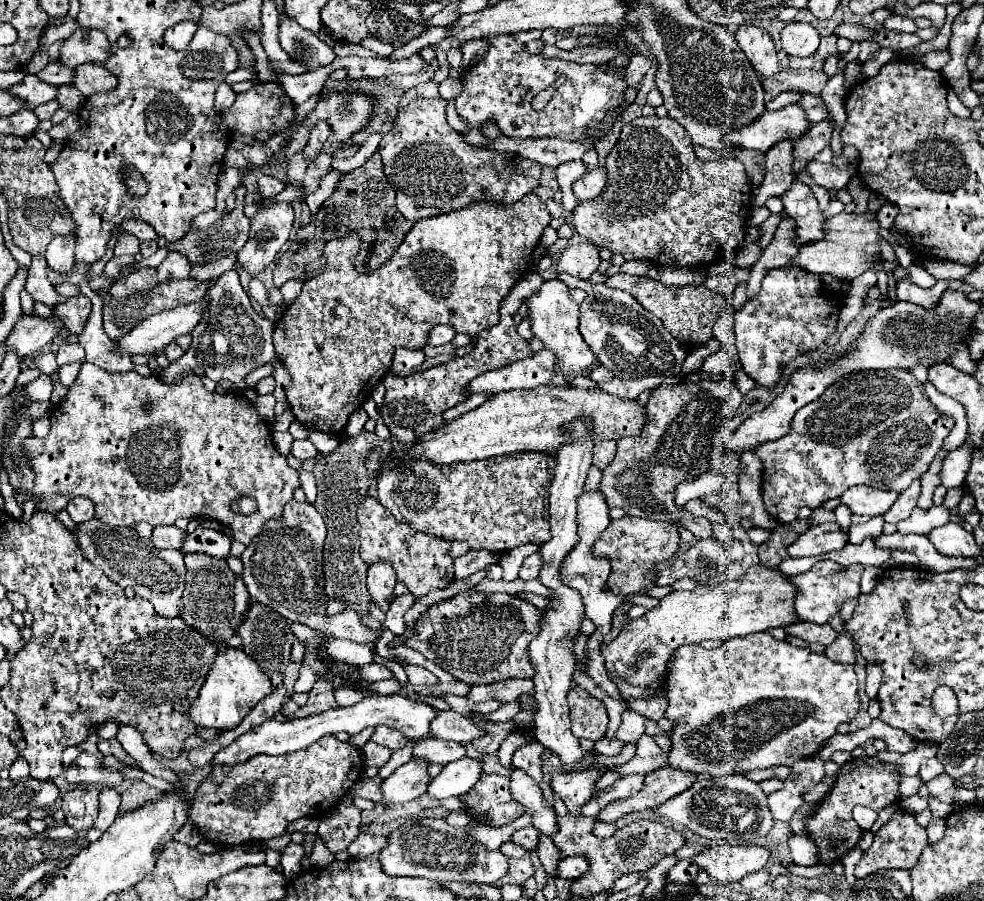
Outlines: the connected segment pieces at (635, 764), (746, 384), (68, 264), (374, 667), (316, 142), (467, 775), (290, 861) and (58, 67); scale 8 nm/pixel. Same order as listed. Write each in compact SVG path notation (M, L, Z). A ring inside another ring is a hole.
M642 735L638 739L638 747L636 747L636 755L620 765L620 767L608 768L600 764L593 764L590 768L602 769L605 772L617 771L622 775L632 775L632 773L652 773L654 769L660 769L660 767L666 767L668 765L668 755L664 751L660 751L660 747L656 745L654 737L652 735Z
M738 371L736 373L736 387L742 391L742 395L746 395L746 393L750 393L752 389L754 389L754 381L744 373L744 371Z
M60 235L54 237L52 243L48 245L48 253L46 253L48 267L52 271L56 271L58 275L72 273L74 265L76 265L74 245L76 245L76 237L60 237Z
M368 663L368 665L360 665L358 667L358 673L364 681L368 683L374 683L374 681L382 681L382 679L392 679L392 671L386 669L384 665L378 665L378 663Z
M318 121L314 125L314 129L310 131L308 145L304 147L304 157L308 157L312 161L322 151L322 145L324 145L324 141L326 141L328 135L330 135L330 125L326 121Z
M462 757L448 763L438 777L432 779L428 793L436 799L466 795L482 775L482 761L472 757Z
M292 842L281 852L280 864L287 880L290 881L300 875L300 859L304 853L301 845Z
M50 61L40 73L38 77L42 81L48 81L52 85L72 85L74 83L74 69L66 67L64 63L58 61Z

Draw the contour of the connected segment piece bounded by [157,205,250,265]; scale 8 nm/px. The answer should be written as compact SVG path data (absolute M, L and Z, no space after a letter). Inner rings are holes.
M238 205L238 207L234 207L232 213L224 215L220 221L212 223L208 229L190 229L190 233L186 233L186 237L182 237L180 241L174 241L174 243L169 243L164 237L158 236L157 242L160 247L166 247L168 251L186 255L190 265L206 265L206 263L222 259L230 253L240 251L244 247L244 243L248 241L248 229L250 229L250 219L242 213L242 207Z

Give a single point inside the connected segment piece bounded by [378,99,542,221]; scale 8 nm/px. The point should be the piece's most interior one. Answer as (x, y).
(432, 171)

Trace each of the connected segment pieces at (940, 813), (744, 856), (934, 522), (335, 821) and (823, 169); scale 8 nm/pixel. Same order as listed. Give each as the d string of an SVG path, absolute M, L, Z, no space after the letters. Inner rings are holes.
M932 799L930 801L930 811L932 811L932 817L934 819L940 819L940 817L948 817L948 813L954 809L952 803L942 803L938 799Z
M720 845L712 847L690 861L700 865L710 877L722 883L738 883L742 877L760 871L772 857L766 845Z
M944 505L940 507L930 507L930 509L920 509L916 507L912 515L906 521L898 523L898 533L918 533L918 535L928 535L930 529L946 525L950 517L950 509Z
M346 795L334 805L332 813L322 819L318 835L328 843L332 853L348 849L348 845L360 835L360 809L354 805L352 797Z
M810 161L808 163L808 171L812 175L812 179L826 189L842 189L846 187L854 173L855 166L852 164L841 167L835 165L824 165L818 161Z

